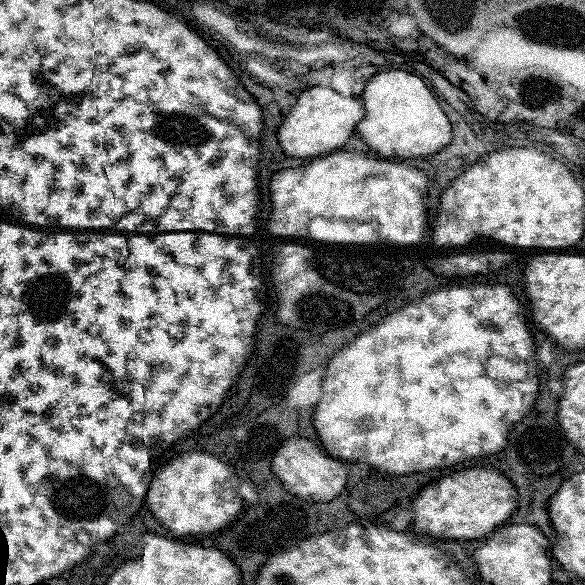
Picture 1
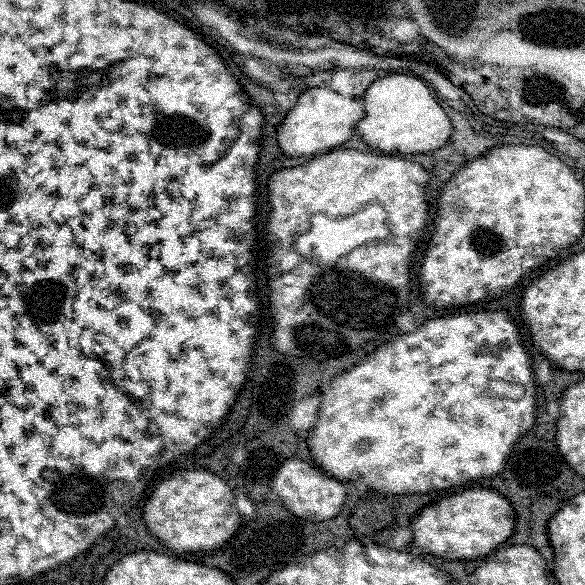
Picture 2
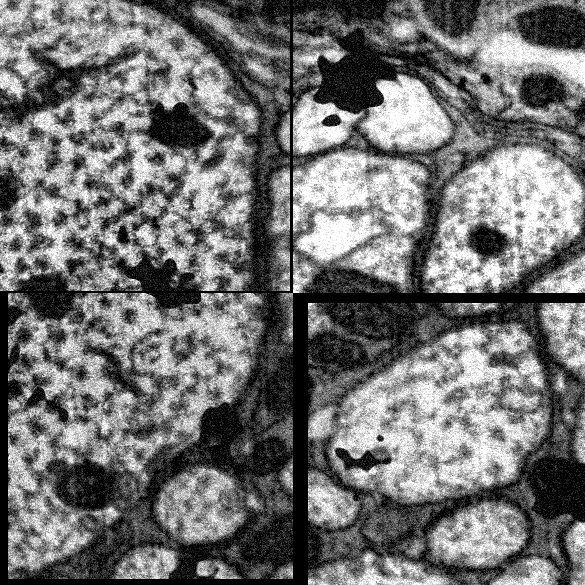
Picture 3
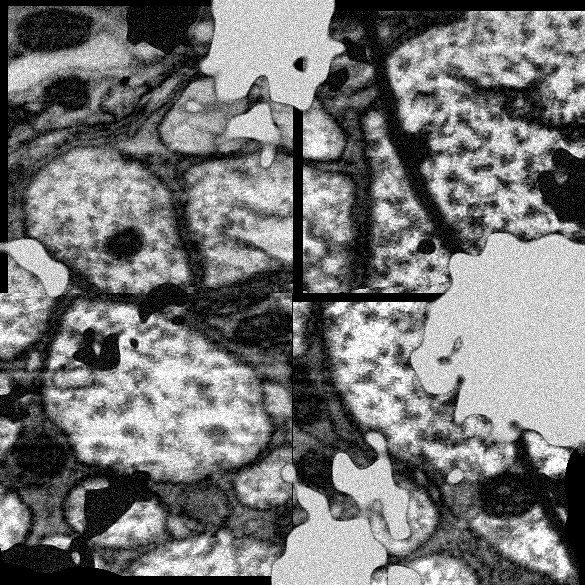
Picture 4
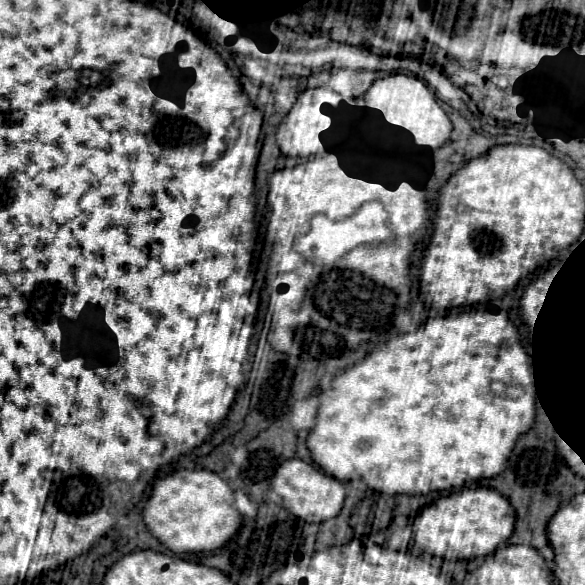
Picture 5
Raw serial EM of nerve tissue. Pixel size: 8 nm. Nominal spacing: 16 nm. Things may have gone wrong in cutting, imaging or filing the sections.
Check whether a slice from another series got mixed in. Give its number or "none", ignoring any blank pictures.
none

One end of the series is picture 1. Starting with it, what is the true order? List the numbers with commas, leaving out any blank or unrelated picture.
1, 3, 4, 2, 5

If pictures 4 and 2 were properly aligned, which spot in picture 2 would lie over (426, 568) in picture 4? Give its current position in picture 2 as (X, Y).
(156, 565)

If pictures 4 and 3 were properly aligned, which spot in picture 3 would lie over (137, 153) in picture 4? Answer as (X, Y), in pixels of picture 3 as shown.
(474, 151)

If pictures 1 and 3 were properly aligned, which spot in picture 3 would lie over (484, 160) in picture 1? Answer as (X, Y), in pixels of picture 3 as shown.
(486, 156)

